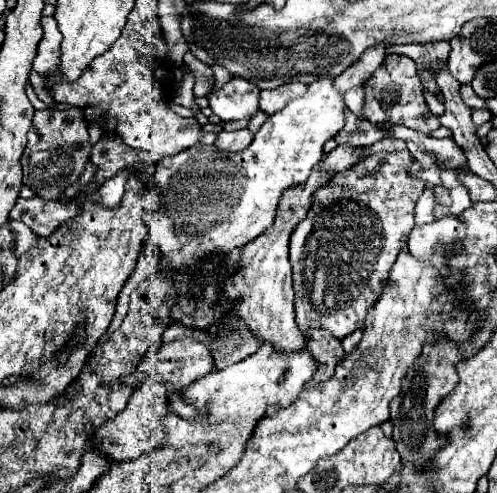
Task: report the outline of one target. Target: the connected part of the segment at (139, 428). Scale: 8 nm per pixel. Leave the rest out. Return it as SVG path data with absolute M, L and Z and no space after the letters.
M147 378L133 390L133 396L129 398L125 412L119 412L113 420L109 420L109 424L101 424L101 428L97 428L97 438L91 440L91 446L109 456L111 460L123 460L123 462L135 460L139 454L149 452L151 448L163 442L167 434L161 428L159 416L167 414L169 410L171 408L167 404L165 386Z

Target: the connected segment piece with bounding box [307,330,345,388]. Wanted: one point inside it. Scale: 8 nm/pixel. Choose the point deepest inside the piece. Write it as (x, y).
(328, 350)

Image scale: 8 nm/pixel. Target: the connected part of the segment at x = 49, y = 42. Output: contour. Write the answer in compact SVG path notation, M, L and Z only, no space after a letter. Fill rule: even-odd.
M49 16L49 18L41 18L41 26L43 26L43 38L37 44L37 56L33 58L33 70L39 72L41 76L49 76L57 72L57 64L59 64L59 40L63 38L57 22Z

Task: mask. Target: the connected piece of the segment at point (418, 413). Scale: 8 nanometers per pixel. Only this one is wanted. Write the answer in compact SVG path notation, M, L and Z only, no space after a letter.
M481 332L473 334L471 340L461 342L461 344L451 342L449 338L439 334L435 344L425 344L421 356L417 358L417 364L413 364L413 368L409 368L409 374L405 374L401 392L389 406L391 424L393 424L391 438L395 442L395 448L401 456L401 460L405 460L405 464L425 464L425 460L429 460L429 456L433 456L433 452L437 452L437 448L441 448L441 436L437 436L437 432L433 432L433 412L435 412L437 404L457 384L455 364L459 362L459 358L463 358L465 354L473 354L477 348L481 348L479 334Z

